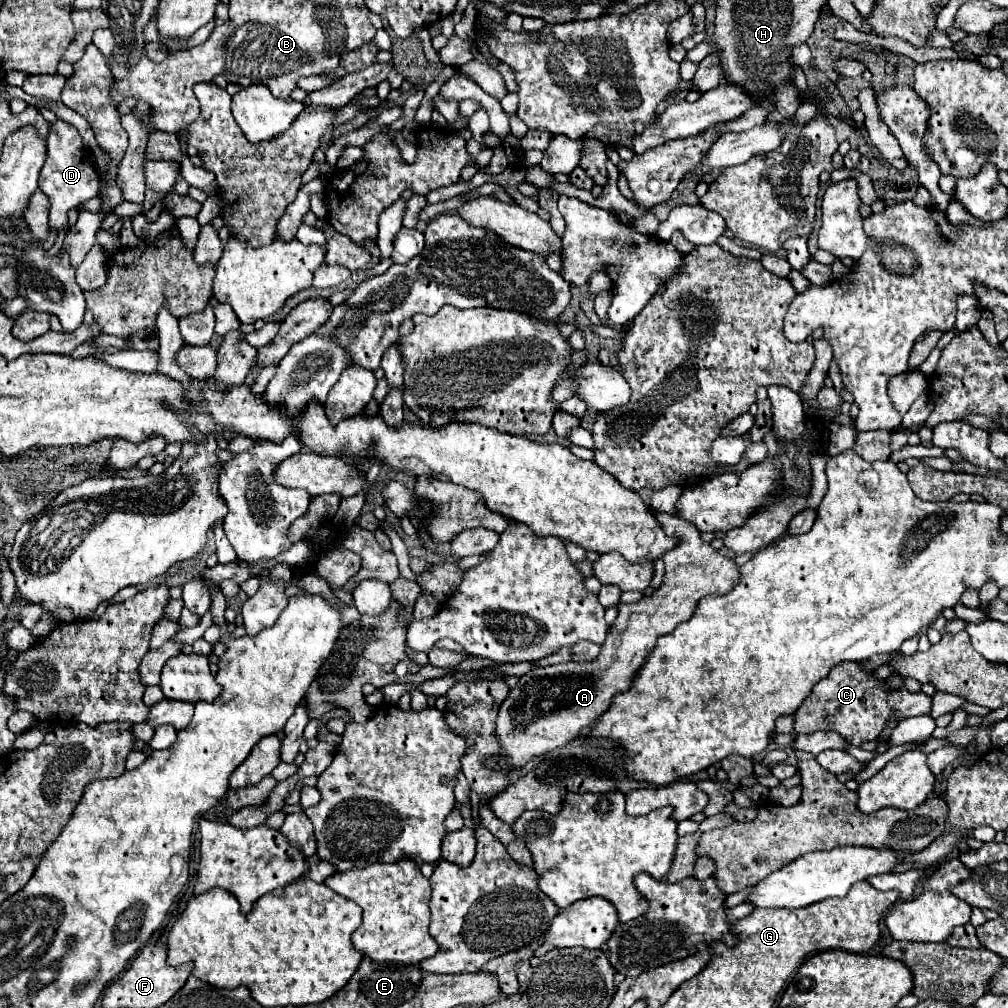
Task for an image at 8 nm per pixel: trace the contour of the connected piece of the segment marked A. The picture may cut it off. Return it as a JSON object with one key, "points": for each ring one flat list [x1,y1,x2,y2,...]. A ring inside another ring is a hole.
{"points":[[657,512,657,520,667,534,679,534,681,538,679,546,663,556,663,584,651,596,643,596,635,604,617,606,619,614,609,626,607,640,595,660,529,670,519,678,517,686,499,706,495,732,503,748,499,756,505,758,509,770,523,768,529,760,541,758,575,740,583,728,591,726,609,708,615,694,625,692,631,686,633,674,643,666,659,636,671,634,679,622,687,622,703,596,713,592,727,594,735,584,739,584,739,566,711,544,703,542,695,524,661,512]]}

